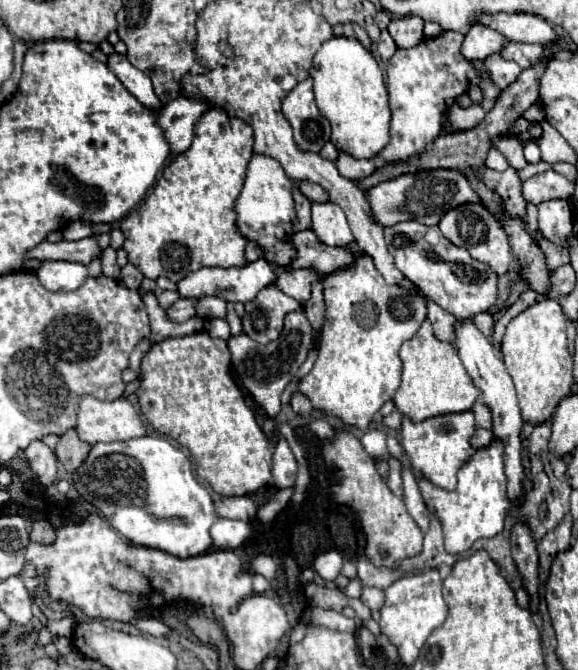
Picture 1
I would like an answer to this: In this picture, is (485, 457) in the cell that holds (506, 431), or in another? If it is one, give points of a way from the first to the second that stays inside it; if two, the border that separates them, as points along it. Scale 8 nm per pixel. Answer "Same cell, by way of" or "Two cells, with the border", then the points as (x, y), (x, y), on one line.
Two cells, with the border (495, 437), (502, 440), (502, 442), (506, 445), (504, 454), (506, 463), (505, 471), (507, 476), (507, 491)

